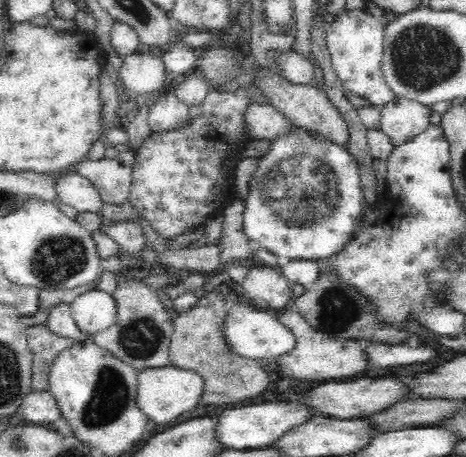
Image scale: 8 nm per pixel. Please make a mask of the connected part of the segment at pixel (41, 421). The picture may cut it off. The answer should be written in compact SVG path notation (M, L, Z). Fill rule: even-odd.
M32 390L29 395L25 395L17 415L22 414L29 424L46 427L62 418L57 400L49 390L41 392Z

